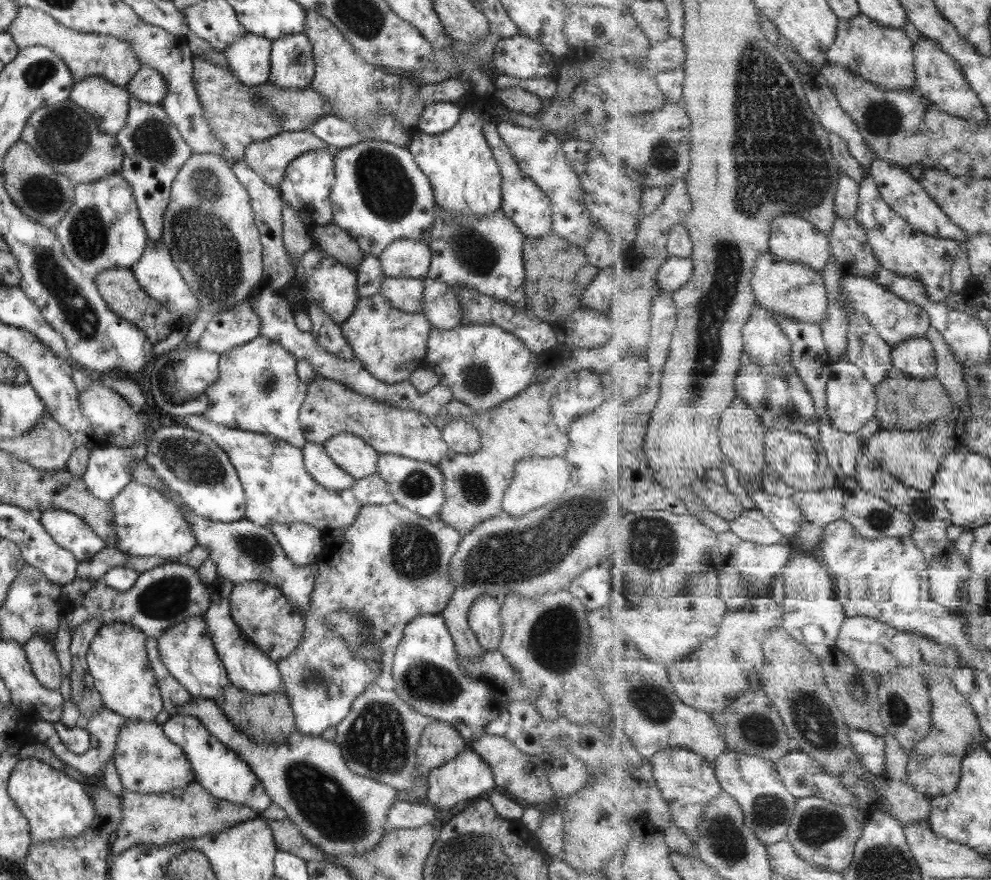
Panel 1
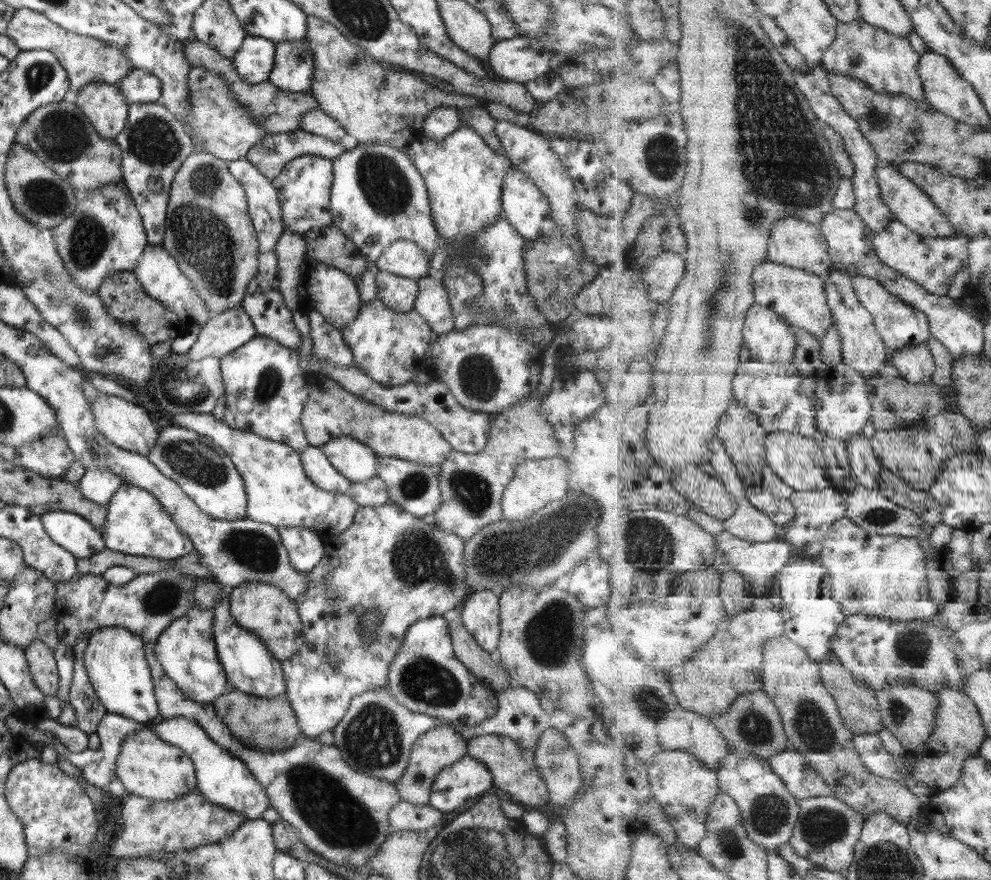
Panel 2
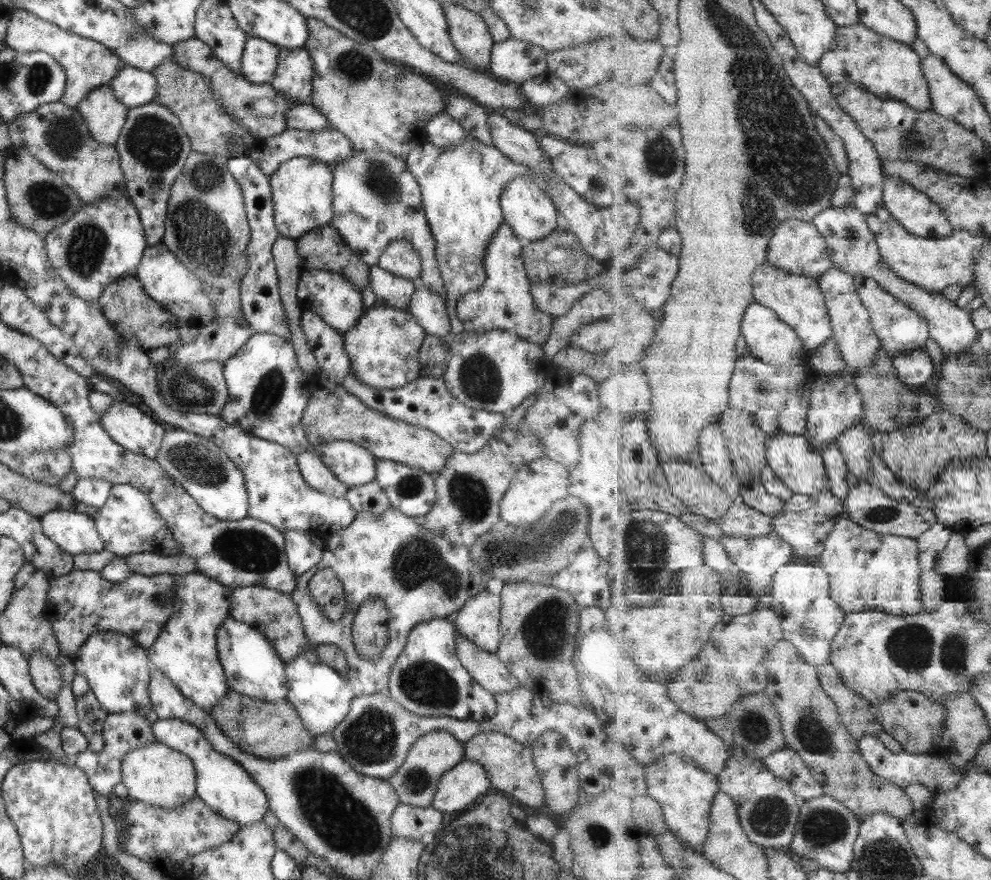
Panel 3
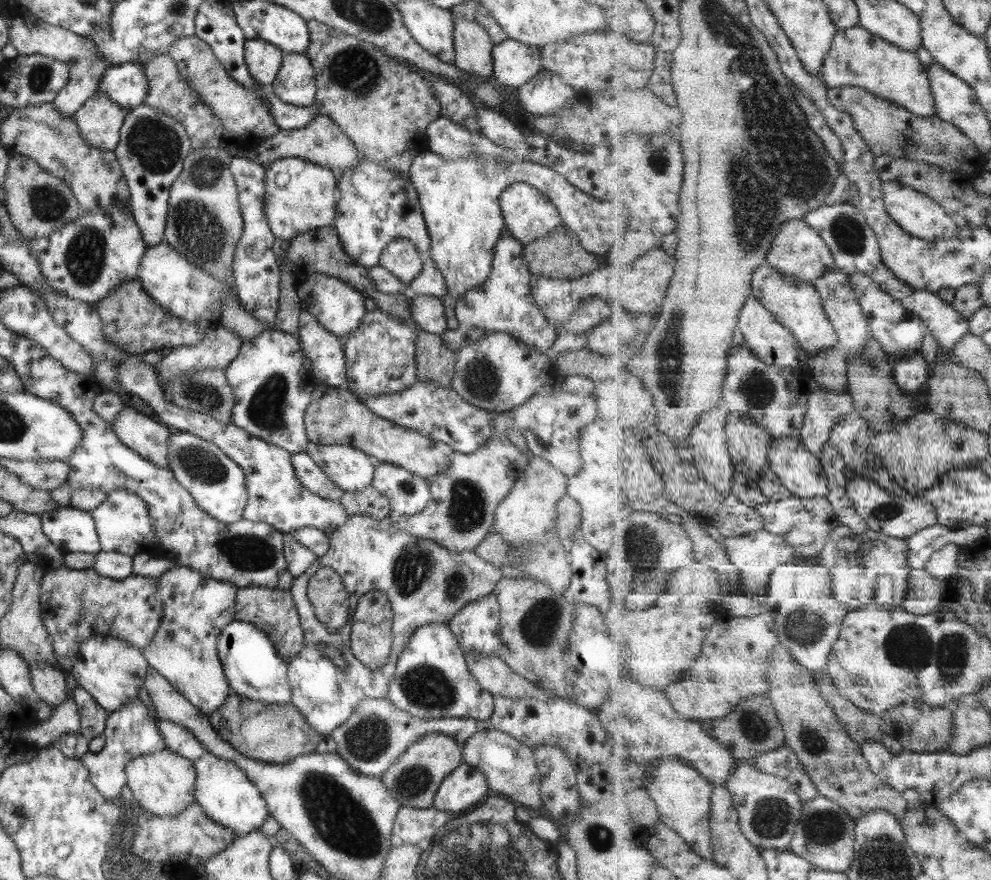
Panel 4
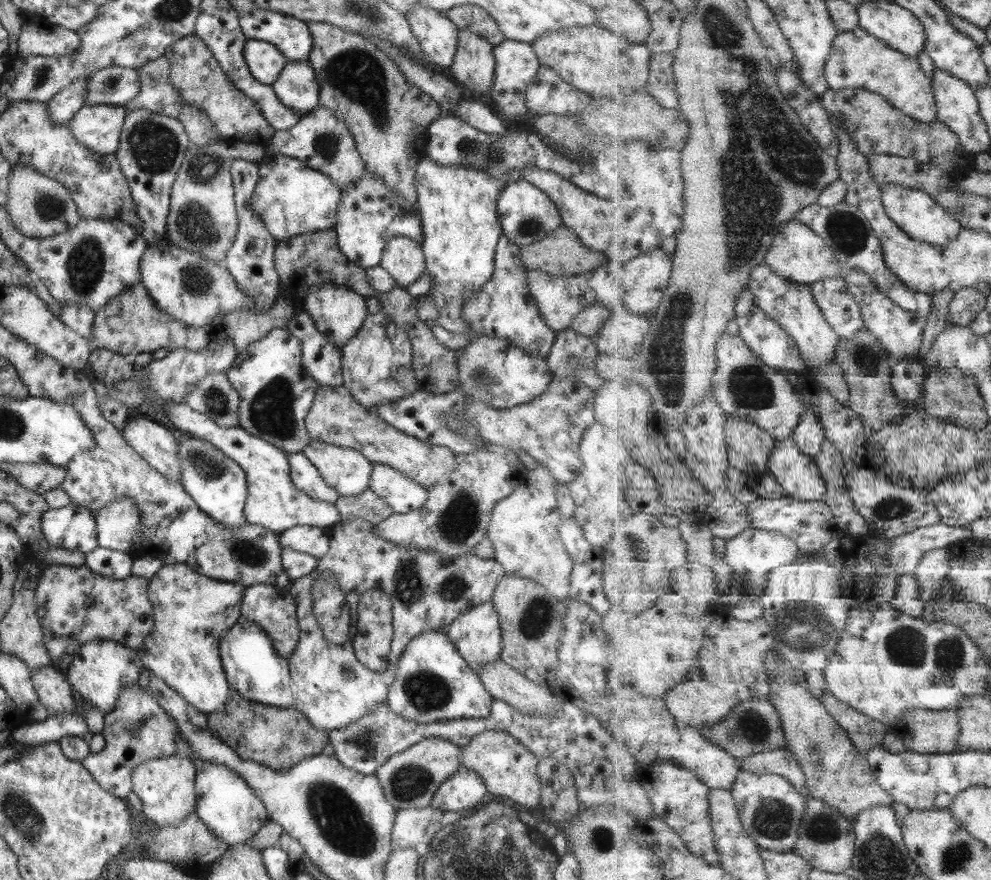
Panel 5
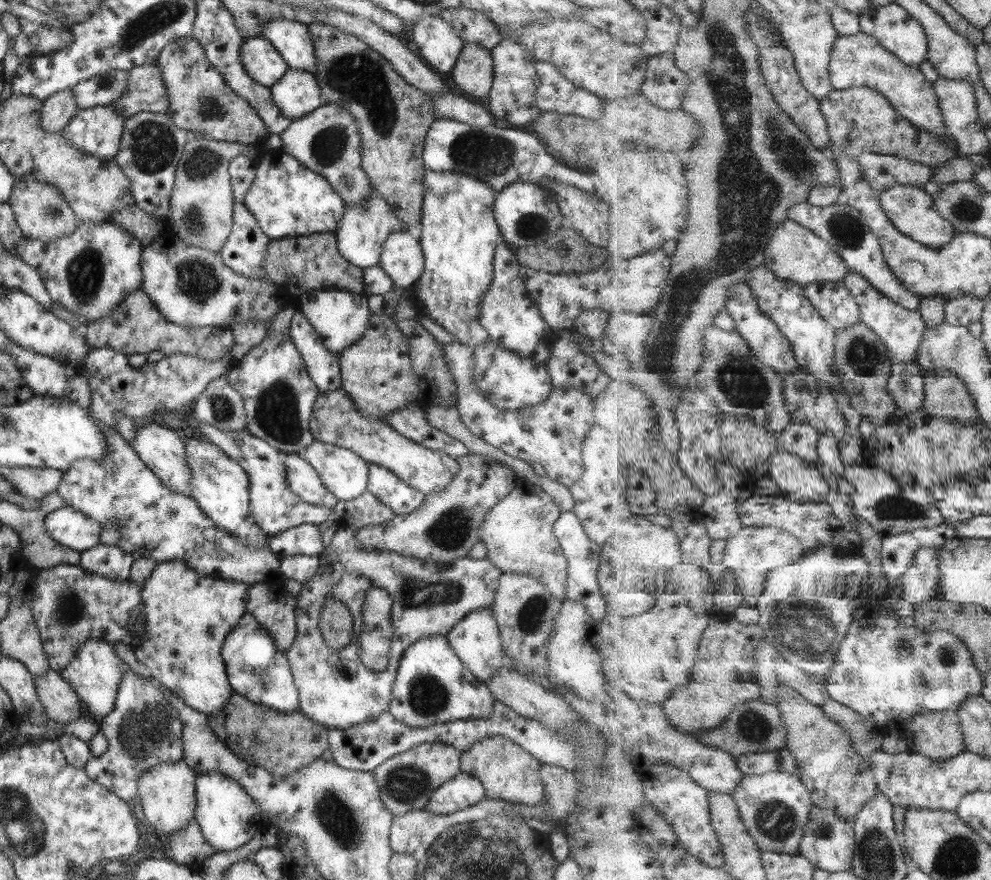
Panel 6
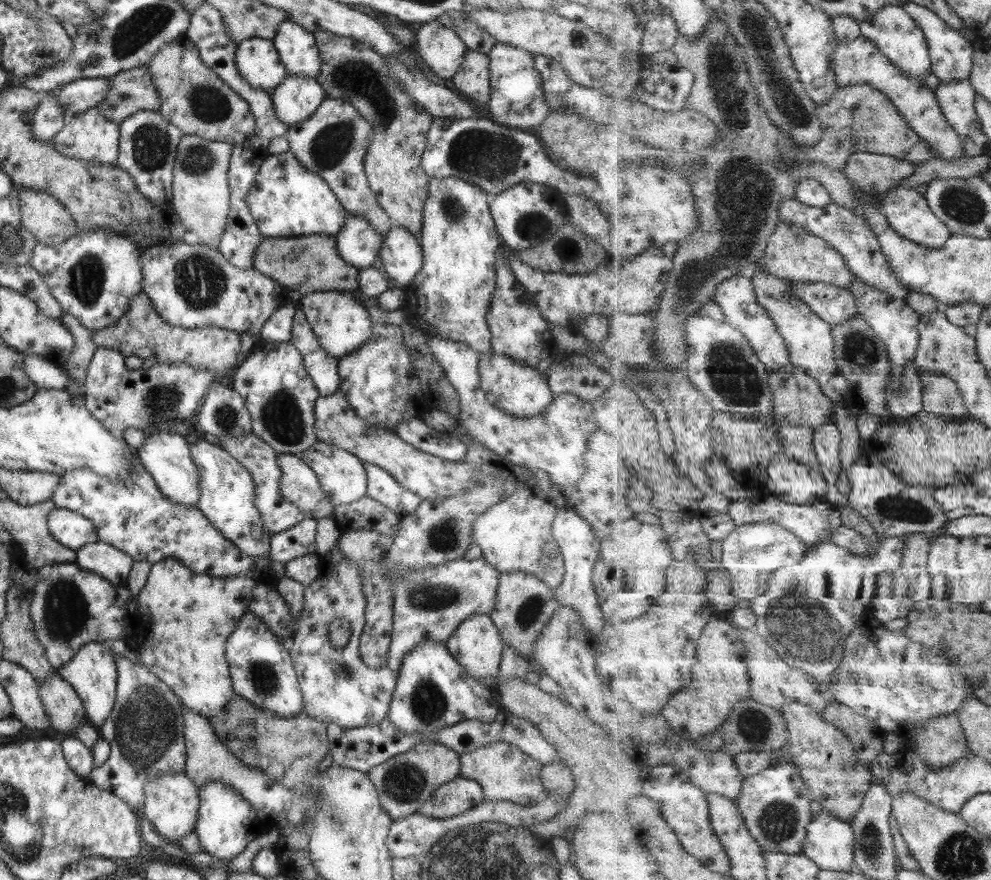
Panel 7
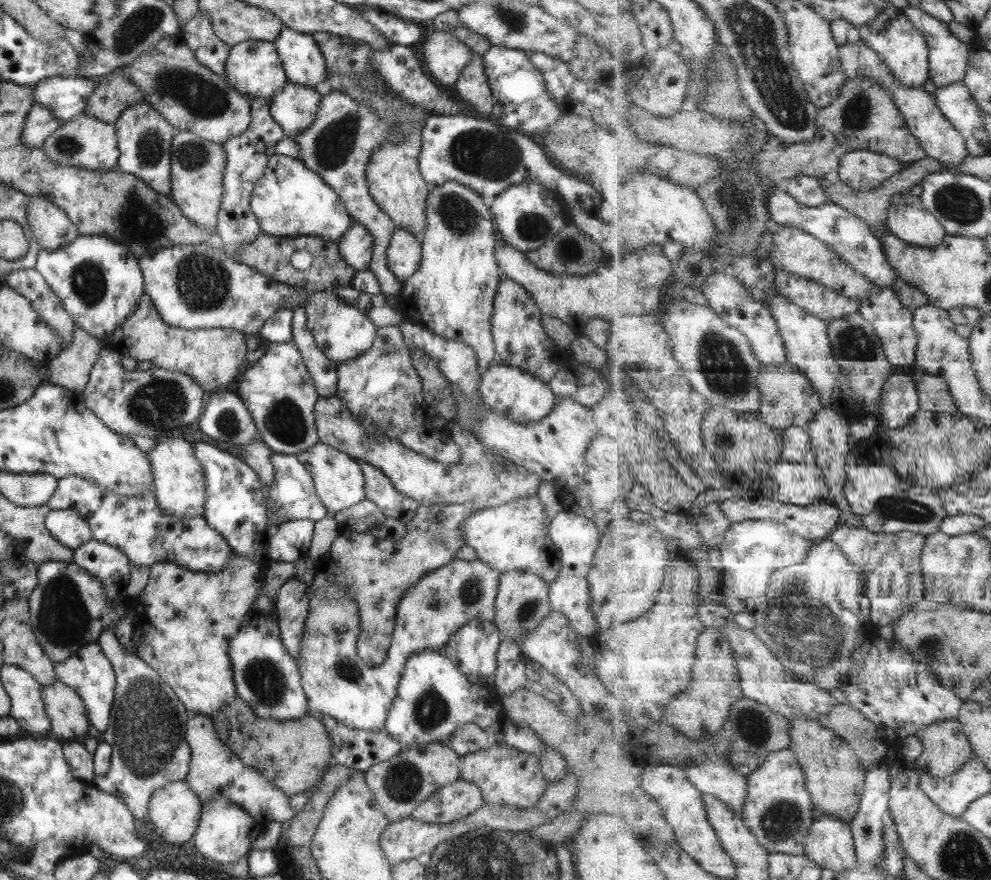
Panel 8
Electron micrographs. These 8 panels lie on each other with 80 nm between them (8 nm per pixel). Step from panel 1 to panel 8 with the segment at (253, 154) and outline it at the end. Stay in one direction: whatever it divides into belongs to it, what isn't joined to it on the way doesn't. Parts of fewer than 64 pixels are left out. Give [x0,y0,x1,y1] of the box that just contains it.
[293,91,402,298]

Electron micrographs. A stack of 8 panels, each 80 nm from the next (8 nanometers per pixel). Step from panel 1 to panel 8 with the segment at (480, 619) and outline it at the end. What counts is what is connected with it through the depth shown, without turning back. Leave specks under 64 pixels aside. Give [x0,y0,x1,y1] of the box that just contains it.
[442,618,500,688]

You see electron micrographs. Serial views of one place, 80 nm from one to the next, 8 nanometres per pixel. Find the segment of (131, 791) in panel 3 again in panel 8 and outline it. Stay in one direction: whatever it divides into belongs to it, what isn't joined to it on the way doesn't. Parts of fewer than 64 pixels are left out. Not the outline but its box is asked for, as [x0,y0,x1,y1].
[147,780,201,844]

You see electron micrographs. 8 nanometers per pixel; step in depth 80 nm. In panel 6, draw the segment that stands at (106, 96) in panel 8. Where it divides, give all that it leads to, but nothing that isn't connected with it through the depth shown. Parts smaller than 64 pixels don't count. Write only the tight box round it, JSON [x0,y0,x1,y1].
[111,64,167,120]

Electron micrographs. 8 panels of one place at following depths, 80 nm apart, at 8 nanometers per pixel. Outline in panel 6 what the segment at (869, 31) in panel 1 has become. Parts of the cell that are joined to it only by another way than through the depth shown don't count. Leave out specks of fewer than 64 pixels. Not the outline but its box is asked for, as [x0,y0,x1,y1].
[829,32,956,142]

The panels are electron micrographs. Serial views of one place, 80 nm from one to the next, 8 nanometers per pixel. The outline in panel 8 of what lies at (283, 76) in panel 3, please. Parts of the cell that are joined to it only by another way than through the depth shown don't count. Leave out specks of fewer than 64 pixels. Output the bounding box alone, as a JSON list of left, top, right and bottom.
[269,82,320,139]

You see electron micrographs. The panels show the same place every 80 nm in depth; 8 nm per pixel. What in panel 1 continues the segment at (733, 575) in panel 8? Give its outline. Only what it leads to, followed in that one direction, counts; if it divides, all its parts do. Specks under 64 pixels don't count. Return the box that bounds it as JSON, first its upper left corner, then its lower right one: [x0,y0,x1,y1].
[719,531,790,582]

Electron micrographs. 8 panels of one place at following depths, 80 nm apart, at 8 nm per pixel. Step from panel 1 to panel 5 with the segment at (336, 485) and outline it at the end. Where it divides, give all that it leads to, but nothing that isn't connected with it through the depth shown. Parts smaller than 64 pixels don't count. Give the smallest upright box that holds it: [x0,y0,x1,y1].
[286,453,338,505]

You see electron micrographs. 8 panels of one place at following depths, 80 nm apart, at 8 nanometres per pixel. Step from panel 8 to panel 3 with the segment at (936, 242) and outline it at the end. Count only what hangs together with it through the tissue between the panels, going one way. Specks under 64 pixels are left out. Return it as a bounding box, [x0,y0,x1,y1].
[883,174,955,239]

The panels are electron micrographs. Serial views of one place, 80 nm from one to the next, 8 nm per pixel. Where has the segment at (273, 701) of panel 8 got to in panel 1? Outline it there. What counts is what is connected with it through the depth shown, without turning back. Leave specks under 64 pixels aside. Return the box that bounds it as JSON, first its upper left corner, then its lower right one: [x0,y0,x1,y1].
[204,577,283,694]

